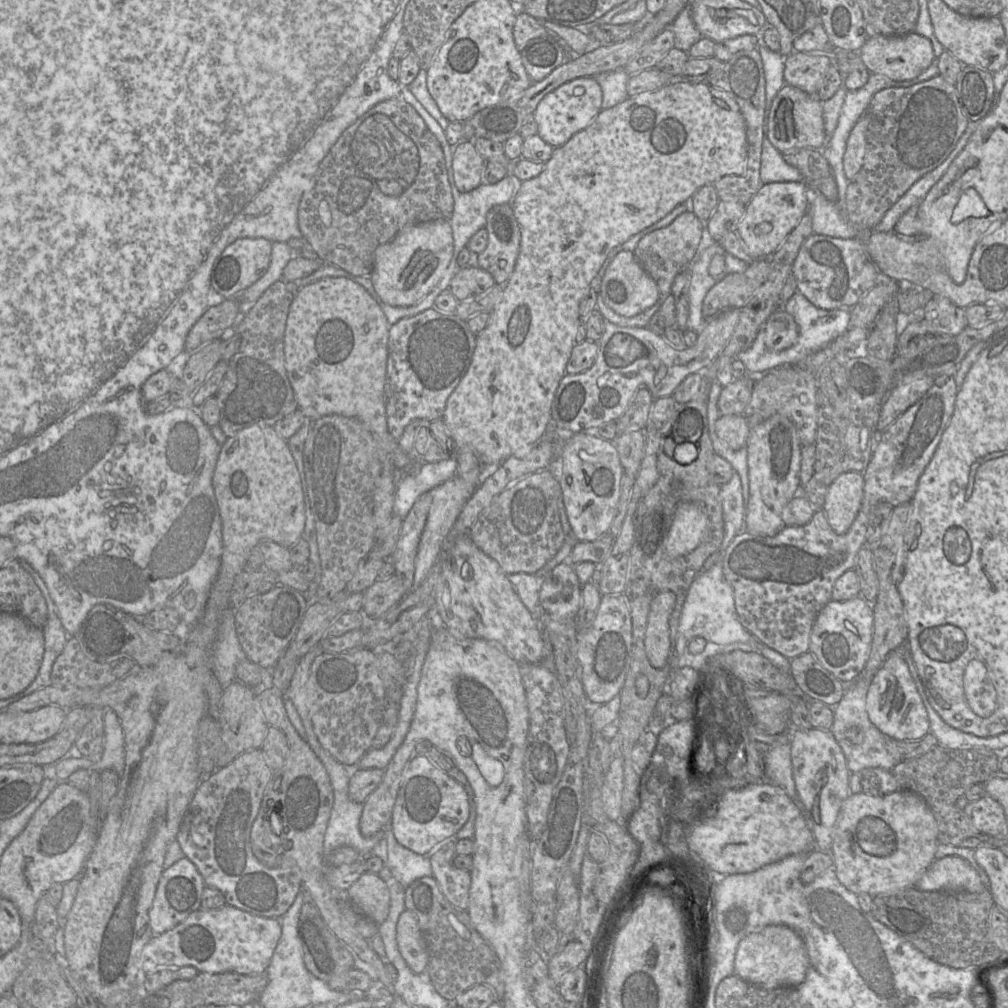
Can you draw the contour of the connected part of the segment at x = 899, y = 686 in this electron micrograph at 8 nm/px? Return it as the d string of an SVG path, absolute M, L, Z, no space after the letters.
M894 649L874 674L866 697L866 711L870 721L885 735L900 741L916 741L930 731L925 705L916 688L901 649Z

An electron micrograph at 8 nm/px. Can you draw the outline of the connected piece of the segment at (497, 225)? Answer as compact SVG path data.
M511 203L496 205L486 216L486 249L478 255L479 267L488 271L497 284L504 285L512 275L520 252L521 230Z

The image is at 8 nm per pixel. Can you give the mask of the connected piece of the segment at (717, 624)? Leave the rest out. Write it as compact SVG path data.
M722 561L716 562L707 571L700 571L691 583L682 608L676 635L677 667L691 667L699 670L708 661L708 653L691 654L688 644L694 637L703 637L707 642L719 646L744 644L742 651L755 651L768 659L783 673L790 673L790 660L750 634L741 624L735 607L734 591L723 575Z

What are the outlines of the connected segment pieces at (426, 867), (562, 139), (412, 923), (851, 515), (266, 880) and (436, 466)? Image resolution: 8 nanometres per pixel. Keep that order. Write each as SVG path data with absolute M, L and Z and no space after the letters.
M391 825L384 830L387 841L387 861L385 865L389 868L395 878L405 889L416 879L432 876L430 857L421 855L402 846L395 838Z
M594 77L573 79L546 94L537 105L534 118L538 135L552 147L560 147L587 128L601 110L602 89Z
M405 909L396 926L396 940L405 962L415 974L427 969L428 950L420 930L418 918L411 910Z
M849 471L840 474L828 487L823 511L836 534L844 534L855 520L863 499L863 474Z
M261 749L244 752L227 766L216 768L201 780L176 835L185 857L194 863L206 886L218 889L224 895L227 905L266 918L281 917L293 904L302 887L297 867L268 868L254 856L251 849L252 824L272 776L273 771Z
M457 459L438 462L423 462L414 466L411 464L407 472L399 474L396 496L393 506L393 515L404 519L418 498L425 492L444 483L457 475Z

